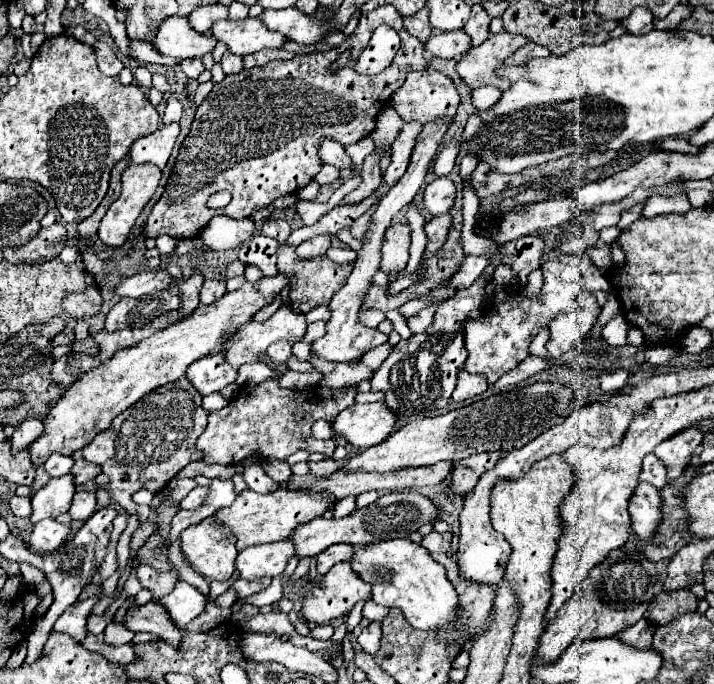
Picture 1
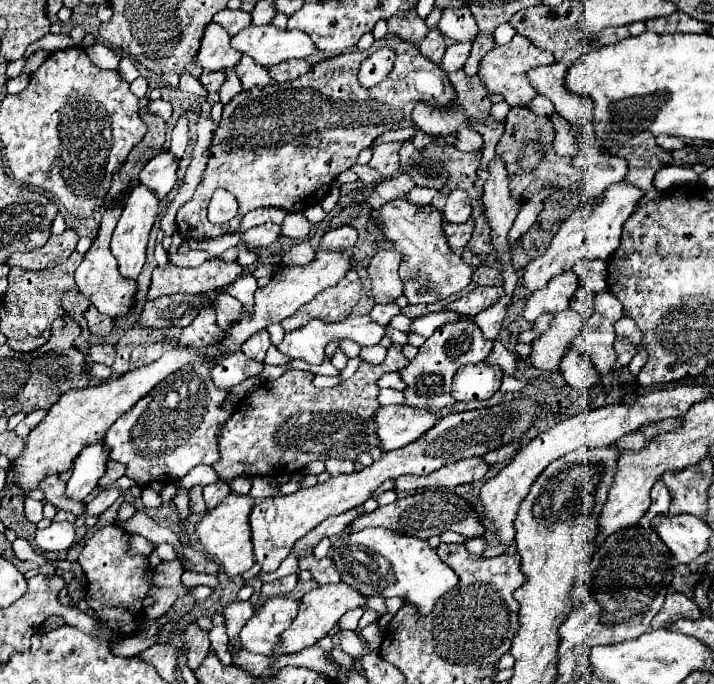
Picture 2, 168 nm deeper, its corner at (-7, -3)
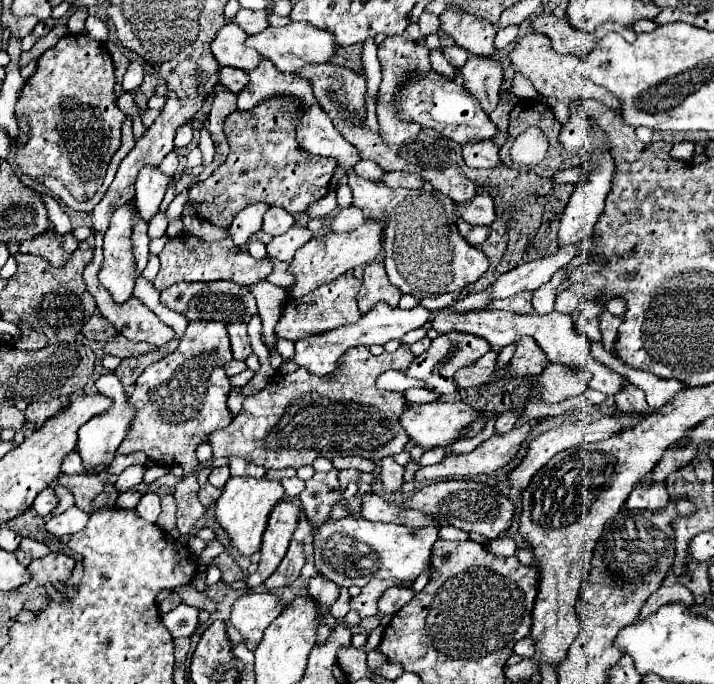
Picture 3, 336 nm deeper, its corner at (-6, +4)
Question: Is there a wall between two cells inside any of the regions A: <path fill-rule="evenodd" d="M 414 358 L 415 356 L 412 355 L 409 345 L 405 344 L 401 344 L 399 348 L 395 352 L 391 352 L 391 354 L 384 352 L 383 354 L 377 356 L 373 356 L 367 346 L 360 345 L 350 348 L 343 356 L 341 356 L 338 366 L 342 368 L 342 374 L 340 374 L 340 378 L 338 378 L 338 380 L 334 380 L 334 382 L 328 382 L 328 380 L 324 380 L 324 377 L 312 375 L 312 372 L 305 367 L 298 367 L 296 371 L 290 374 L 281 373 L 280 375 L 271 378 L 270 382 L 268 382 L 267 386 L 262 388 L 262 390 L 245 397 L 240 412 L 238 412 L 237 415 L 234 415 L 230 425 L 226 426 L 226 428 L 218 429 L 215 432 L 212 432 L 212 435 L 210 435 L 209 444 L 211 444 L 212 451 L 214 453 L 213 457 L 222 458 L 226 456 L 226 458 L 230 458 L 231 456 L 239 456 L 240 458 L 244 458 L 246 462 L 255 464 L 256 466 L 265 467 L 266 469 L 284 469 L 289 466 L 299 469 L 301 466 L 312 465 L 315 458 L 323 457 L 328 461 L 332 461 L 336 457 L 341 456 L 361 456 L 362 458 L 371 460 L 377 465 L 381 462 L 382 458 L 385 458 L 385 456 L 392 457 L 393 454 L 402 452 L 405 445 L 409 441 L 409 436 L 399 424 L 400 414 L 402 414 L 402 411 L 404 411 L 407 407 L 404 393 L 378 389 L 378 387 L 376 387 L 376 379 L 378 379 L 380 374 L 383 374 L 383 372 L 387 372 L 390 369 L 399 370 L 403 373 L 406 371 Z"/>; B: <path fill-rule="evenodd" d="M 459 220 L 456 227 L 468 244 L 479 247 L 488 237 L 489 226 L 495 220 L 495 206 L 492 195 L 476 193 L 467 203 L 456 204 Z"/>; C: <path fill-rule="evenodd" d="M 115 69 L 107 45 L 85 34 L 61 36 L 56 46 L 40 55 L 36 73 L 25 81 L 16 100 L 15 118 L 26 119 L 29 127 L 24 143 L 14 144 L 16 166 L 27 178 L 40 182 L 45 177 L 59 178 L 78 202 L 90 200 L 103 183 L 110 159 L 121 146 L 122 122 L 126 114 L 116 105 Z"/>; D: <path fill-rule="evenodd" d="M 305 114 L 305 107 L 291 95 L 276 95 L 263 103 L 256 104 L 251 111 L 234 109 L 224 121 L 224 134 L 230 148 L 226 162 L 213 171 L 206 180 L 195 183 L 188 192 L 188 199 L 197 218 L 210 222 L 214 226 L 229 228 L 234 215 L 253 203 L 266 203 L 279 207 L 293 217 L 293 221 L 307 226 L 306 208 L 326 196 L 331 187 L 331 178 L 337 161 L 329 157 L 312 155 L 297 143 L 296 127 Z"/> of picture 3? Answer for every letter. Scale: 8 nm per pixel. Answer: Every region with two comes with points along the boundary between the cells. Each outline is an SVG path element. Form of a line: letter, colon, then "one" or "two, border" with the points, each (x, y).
A: one
B: two, border (459, 219), (464, 219), (473, 224), (484, 224), (488, 227)
C: one
D: one

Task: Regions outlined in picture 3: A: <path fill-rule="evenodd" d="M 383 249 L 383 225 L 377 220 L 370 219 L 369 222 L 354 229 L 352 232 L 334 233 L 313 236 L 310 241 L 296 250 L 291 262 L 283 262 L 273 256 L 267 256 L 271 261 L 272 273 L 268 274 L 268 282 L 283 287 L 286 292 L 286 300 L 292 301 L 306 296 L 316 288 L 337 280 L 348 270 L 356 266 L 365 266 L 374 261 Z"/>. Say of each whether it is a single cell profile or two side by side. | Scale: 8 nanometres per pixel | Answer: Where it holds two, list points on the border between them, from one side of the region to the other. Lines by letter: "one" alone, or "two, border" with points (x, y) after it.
A: two, border (289, 263), (288, 272), (292, 277), (292, 281), (284, 288)

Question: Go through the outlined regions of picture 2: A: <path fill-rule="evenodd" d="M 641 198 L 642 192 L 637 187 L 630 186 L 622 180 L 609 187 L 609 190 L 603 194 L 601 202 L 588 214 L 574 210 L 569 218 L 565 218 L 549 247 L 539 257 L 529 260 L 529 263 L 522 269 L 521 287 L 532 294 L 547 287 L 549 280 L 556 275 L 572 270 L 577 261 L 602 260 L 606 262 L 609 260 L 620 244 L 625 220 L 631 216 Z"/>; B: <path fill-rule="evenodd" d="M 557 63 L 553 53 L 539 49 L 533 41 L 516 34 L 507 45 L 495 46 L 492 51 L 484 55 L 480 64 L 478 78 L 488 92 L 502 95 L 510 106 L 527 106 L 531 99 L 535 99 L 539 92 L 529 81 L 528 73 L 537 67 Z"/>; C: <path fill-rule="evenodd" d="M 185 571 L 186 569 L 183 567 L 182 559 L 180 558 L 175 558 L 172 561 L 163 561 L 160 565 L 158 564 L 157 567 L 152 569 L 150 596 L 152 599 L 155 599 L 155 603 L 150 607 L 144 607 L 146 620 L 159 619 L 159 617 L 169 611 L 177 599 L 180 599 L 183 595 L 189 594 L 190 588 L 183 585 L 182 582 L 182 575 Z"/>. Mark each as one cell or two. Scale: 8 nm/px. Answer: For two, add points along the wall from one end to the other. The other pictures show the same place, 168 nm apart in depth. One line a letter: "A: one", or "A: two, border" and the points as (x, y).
A: one
B: one
C: one

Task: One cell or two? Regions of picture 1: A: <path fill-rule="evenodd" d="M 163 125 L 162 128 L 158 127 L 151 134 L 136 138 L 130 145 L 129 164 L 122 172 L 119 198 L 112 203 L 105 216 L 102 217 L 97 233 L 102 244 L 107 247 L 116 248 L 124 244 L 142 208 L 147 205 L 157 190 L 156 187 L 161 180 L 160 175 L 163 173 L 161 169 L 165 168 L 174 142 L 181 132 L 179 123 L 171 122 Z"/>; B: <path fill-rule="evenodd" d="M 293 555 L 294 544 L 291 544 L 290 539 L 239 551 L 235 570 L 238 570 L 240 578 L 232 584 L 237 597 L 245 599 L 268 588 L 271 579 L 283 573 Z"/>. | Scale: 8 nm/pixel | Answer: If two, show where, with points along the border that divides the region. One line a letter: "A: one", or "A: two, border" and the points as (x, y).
A: two, border (129, 161), (154, 163), (160, 169)
B: two, border (240, 578), (248, 580), (270, 579)

